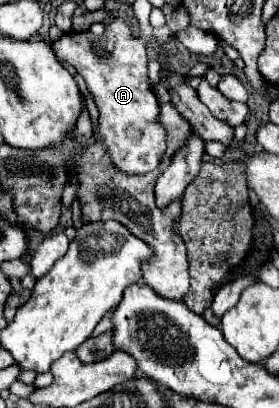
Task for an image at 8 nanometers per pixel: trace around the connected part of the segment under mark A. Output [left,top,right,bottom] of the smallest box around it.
[53,20,165,174]

